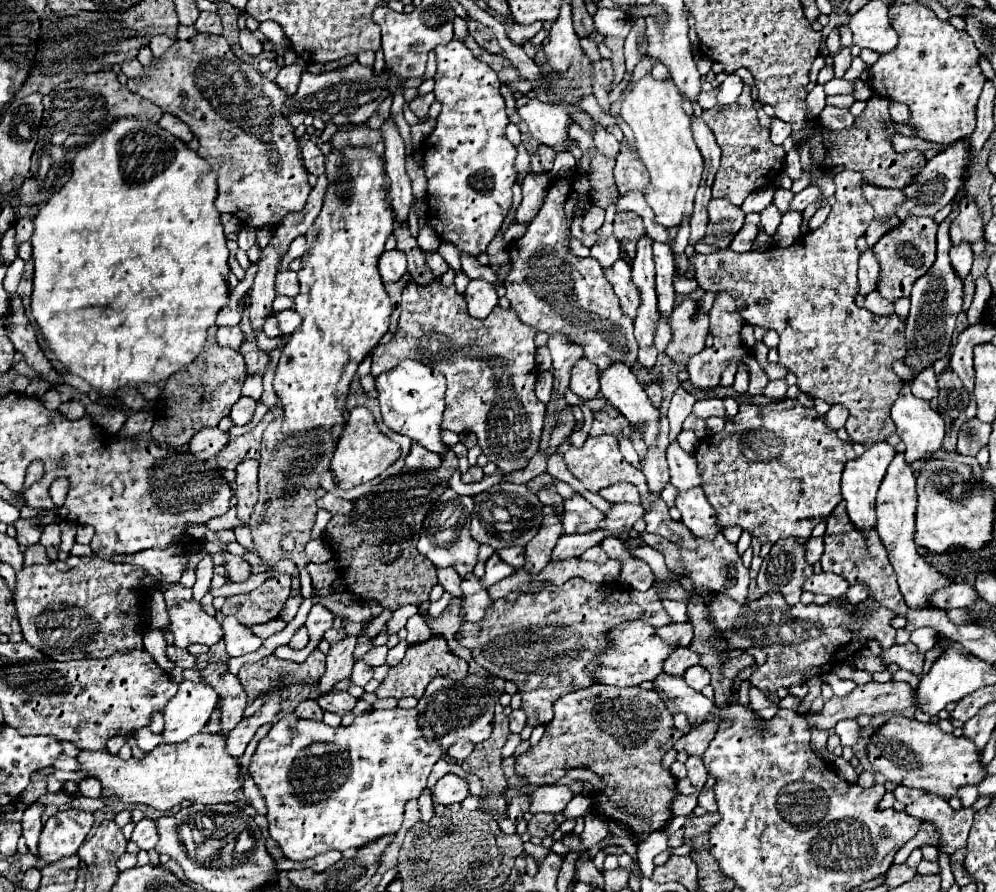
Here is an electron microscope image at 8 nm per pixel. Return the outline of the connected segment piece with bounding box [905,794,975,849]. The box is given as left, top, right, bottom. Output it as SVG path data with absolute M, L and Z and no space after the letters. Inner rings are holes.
M923 794L917 802L909 804L907 814L919 818L919 820L929 820L941 830L940 844L943 849L946 843L947 848L963 848L967 842L969 828L973 824L973 814L975 810L971 808L961 808L961 810L951 810L945 798Z

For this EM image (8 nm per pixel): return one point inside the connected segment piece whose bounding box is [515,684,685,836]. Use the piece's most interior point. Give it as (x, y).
(621, 734)

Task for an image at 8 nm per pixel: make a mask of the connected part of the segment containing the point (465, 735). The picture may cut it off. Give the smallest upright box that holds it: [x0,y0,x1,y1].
[417,674,505,756]

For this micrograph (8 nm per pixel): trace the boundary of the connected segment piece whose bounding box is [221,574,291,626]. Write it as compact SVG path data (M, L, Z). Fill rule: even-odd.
M281 574L249 594L237 594L225 598L221 612L233 614L245 626L265 624L279 616L283 604L289 598L289 590L291 590L291 576Z

